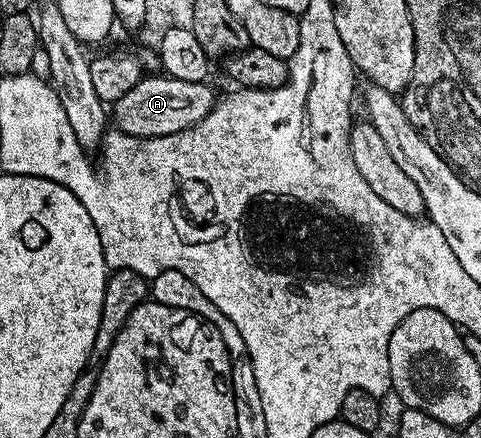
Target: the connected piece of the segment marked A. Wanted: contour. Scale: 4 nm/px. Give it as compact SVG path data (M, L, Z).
M168 75L160 76L161 77L142 76L141 81L135 83L135 87L131 87L131 91L127 91L127 95L123 95L123 99L112 102L111 121L121 132L131 135L132 137L175 135L179 131L190 129L192 125L197 125L213 110L215 96L213 97L212 84L203 81L199 83L187 83L183 79L175 79Z

